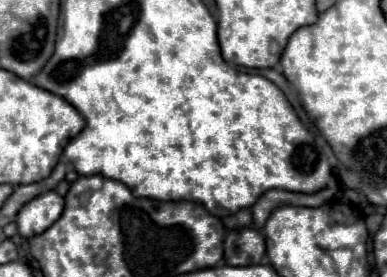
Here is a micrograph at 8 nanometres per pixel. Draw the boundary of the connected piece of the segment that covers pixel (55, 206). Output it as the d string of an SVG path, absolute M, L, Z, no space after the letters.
M52 190L36 196L18 212L18 232L24 238L32 238L48 230L62 216L64 198Z

